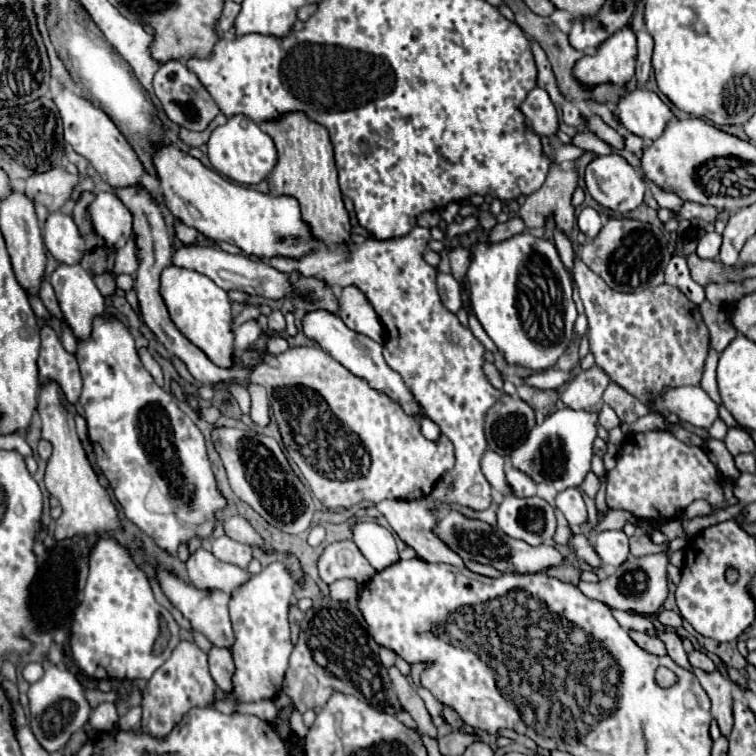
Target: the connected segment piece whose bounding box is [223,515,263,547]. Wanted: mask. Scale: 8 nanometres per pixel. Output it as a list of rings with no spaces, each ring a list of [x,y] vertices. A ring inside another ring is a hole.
[[[229,517],[223,521],[223,531],[225,535],[229,535],[231,539],[239,541],[239,543],[245,543],[245,545],[253,545],[253,547],[259,547],[263,545],[263,539],[255,533],[255,529],[243,519],[243,517]]]

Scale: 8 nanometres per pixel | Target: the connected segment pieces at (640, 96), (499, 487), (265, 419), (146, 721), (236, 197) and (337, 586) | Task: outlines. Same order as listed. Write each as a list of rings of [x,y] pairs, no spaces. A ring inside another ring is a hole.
[[[637,87],[625,93],[615,103],[613,115],[621,127],[643,139],[657,139],[665,125],[673,119],[673,113],[657,97],[657,93],[645,87]]]
[[[487,449],[483,461],[481,461],[483,473],[487,477],[487,481],[491,483],[491,487],[495,491],[499,491],[501,495],[513,495],[511,487],[507,487],[507,479],[505,479],[505,471],[503,471],[503,457],[497,455],[495,451]]]
[[[249,383],[253,385],[253,407],[251,407],[251,419],[265,427],[271,419],[269,419],[269,401],[267,401],[267,393],[265,393],[265,387],[263,385],[257,385],[257,383]]]
[[[179,641],[171,657],[153,673],[147,681],[147,689],[143,691],[141,699],[141,733],[147,733],[155,739],[167,737],[177,723],[187,715],[193,707],[211,707],[215,703],[215,681],[207,671],[207,653],[203,653],[193,641]]]
[[[171,145],[157,151],[153,163],[159,173],[161,193],[167,209],[185,225],[195,227],[213,241],[233,243],[245,255],[255,255],[259,259],[299,259],[323,245],[311,235],[311,227],[303,223],[299,201],[291,195],[275,197],[253,187],[233,183],[201,165],[199,159],[189,157]]]
[[[341,579],[331,585],[331,597],[339,601],[357,601],[361,585],[353,579]]]

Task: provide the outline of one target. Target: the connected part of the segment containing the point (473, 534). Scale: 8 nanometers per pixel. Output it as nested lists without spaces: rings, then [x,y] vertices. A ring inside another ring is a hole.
[[[449,511],[447,517],[441,523],[437,523],[435,533],[459,557],[471,559],[471,561],[477,561],[477,563],[485,563],[485,565],[493,565],[501,573],[543,573],[549,567],[557,567],[557,565],[563,563],[563,555],[551,545],[531,547],[529,543],[523,543],[519,539],[511,539],[509,535],[499,531],[499,527],[493,527],[493,531],[491,531],[491,525],[477,521],[477,519],[465,519],[457,511]]]

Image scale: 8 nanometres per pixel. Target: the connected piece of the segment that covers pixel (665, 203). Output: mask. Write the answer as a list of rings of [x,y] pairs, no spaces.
[[[647,181],[649,189],[653,191],[653,197],[655,197],[661,208],[667,208],[672,211],[677,211],[683,205],[684,201],[681,197],[677,197],[675,193],[669,193],[669,191],[663,191],[661,187],[657,187],[655,183]]]

